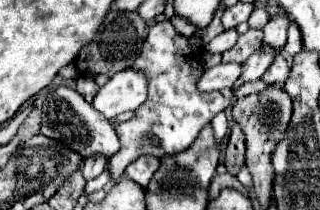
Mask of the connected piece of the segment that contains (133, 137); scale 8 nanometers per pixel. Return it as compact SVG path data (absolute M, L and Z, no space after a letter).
M170 21L156 23L148 31L148 39L144 41L142 53L132 65L132 69L142 71L148 79L148 99L134 111L134 117L130 121L116 123L116 133L122 147L108 161L114 179L120 179L126 165L136 161L140 155L164 157L188 149L198 137L200 129L208 125L218 111L224 111L226 107L234 105L240 97L246 97L250 93L260 93L268 86L260 79L256 83L240 85L238 89L232 91L230 99L222 97L218 91L200 95L196 91L196 79L200 79L202 75L202 63L198 55L200 49L190 47L190 39L178 35L170 25Z

